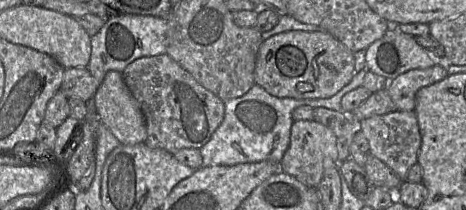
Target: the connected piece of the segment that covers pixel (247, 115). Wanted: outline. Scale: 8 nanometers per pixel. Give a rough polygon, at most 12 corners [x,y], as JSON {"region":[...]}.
{"region":[[301,99],[224,102],[202,166],[280,164]]}

